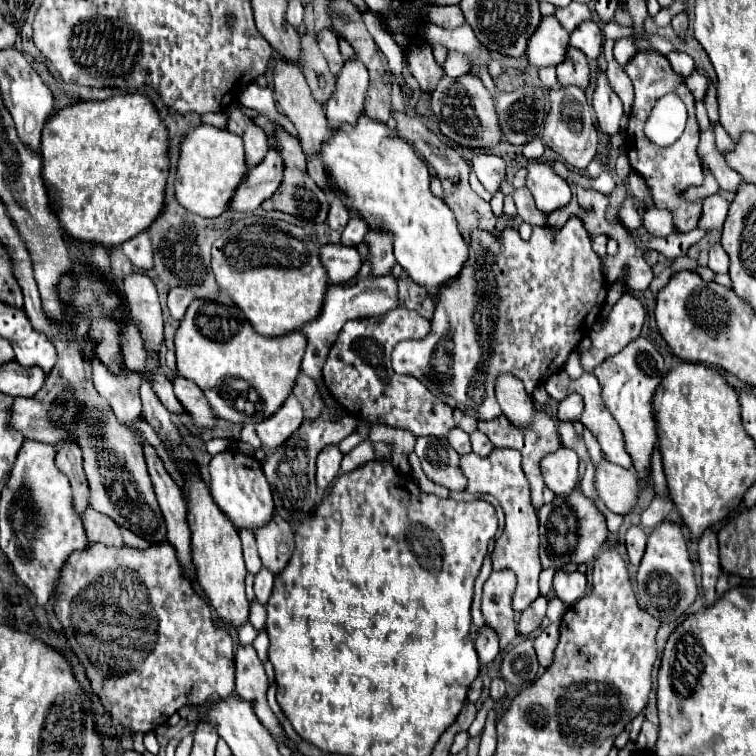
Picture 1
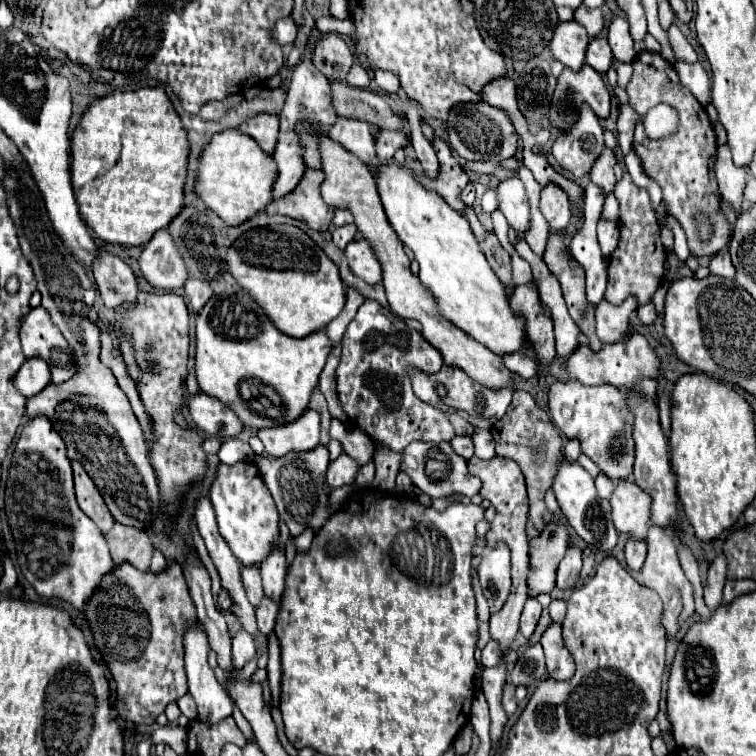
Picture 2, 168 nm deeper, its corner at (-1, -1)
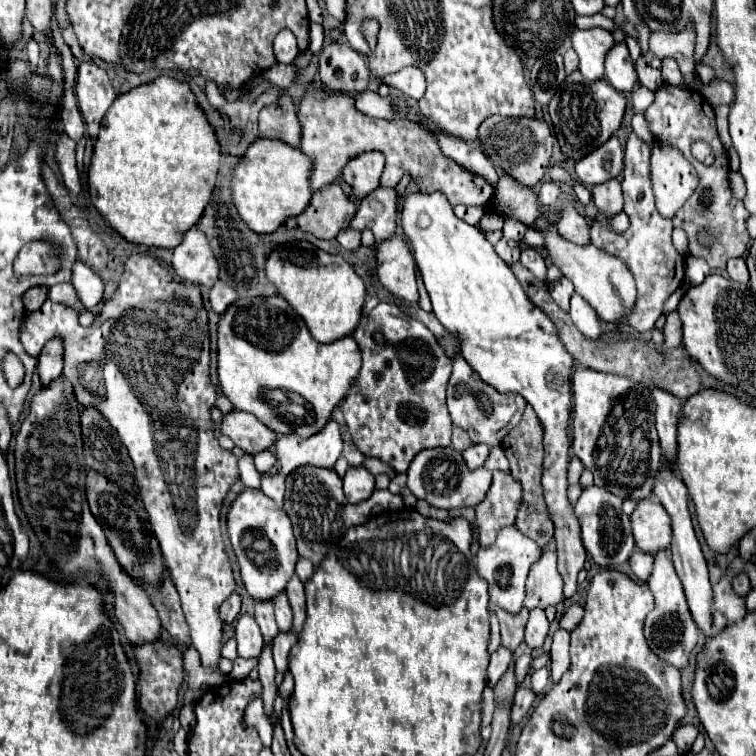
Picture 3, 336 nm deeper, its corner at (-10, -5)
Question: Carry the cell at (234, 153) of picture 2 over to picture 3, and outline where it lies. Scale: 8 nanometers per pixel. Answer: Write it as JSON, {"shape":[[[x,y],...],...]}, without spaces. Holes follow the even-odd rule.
{"shape":[[[273,138],[255,140],[233,172],[233,204],[243,222],[253,232],[271,234],[283,226],[287,218],[303,214],[313,194],[309,184],[311,170],[311,158],[307,158],[299,148]]]}

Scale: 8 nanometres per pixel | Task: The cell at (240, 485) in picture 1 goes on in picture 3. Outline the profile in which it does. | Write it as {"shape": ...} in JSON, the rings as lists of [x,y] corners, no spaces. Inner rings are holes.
{"shape":[[[245,488],[237,496],[237,500],[233,502],[227,514],[227,530],[229,530],[229,538],[241,568],[241,578],[249,596],[261,602],[273,600],[277,594],[285,590],[289,578],[295,574],[295,564],[299,558],[291,522],[285,510],[281,510],[261,490]]]}

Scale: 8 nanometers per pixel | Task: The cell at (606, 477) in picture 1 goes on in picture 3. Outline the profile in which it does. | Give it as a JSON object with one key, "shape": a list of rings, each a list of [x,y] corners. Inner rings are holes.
{"shape":[[[645,498],[637,502],[637,508],[631,516],[631,526],[635,534],[635,544],[645,554],[667,552],[671,548],[671,520],[663,504]]]}

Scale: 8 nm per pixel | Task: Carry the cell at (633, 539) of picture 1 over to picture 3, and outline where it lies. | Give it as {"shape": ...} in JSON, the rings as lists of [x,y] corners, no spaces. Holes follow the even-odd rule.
{"shape":[[[633,552],[631,558],[629,558],[629,566],[631,566],[631,572],[639,578],[639,580],[647,580],[651,576],[651,570],[653,570],[653,560],[651,554],[643,554],[643,552]]]}

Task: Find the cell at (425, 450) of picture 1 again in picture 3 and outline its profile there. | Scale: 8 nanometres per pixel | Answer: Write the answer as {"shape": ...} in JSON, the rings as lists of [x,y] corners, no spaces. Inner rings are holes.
{"shape":[[[435,448],[419,452],[407,470],[407,488],[419,498],[435,508],[475,508],[487,496],[491,486],[491,472],[487,468],[469,470],[463,456],[453,448]]]}

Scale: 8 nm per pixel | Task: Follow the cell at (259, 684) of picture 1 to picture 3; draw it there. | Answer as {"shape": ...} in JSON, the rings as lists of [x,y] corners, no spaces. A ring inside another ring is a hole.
{"shape":[[[241,614],[237,620],[237,628],[235,628],[235,638],[239,644],[239,656],[243,658],[255,658],[261,654],[263,650],[263,638],[259,632],[259,626],[255,622],[253,616]]]}

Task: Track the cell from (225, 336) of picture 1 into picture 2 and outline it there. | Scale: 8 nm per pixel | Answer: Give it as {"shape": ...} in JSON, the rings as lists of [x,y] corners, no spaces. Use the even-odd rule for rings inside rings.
{"shape":[[[246,292],[212,296],[196,318],[196,380],[204,394],[218,398],[250,428],[270,428],[294,422],[308,406],[310,394],[330,354],[330,340],[322,330],[304,338],[292,338],[274,330],[268,316],[256,306]]]}

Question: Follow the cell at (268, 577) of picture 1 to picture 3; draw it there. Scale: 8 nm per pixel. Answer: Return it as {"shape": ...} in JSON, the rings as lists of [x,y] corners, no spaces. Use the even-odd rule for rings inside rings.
{"shape":[[[281,632],[275,642],[273,642],[273,660],[277,666],[277,672],[285,674],[287,672],[287,664],[289,664],[289,650],[295,646],[298,641],[299,634],[295,632]]]}

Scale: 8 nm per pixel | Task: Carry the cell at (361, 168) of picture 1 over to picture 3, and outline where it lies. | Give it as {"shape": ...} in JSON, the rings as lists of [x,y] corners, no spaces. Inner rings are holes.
{"shape":[[[417,192],[417,194],[407,196],[403,200],[401,220],[403,220],[405,238],[411,242],[423,284],[431,296],[433,314],[447,328],[447,332],[459,340],[461,356],[479,374],[479,378],[487,382],[489,386],[493,386],[495,390],[521,394],[527,400],[527,404],[533,406],[543,426],[545,458],[543,458],[541,486],[543,486],[543,496],[545,496],[545,508],[547,512],[551,512],[551,520],[555,524],[557,570],[565,582],[563,596],[571,598],[577,590],[577,574],[587,560],[587,552],[583,548],[581,534],[579,534],[579,518],[575,518],[573,506],[567,500],[567,486],[569,486],[567,468],[569,468],[569,448],[571,448],[567,430],[569,430],[569,416],[573,408],[571,372],[575,368],[575,358],[571,358],[569,350],[559,340],[559,334],[551,318],[547,318],[547,314],[543,314],[543,310],[539,310],[527,298],[525,290],[519,286],[519,280],[513,276],[511,268],[495,254],[487,238],[477,230],[477,226],[469,226],[457,218],[447,198],[443,198],[443,194],[439,192],[419,194]]]}

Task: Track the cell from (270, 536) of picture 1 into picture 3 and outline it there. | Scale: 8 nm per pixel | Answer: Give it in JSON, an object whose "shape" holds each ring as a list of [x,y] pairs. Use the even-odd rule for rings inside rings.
{"shape":[[[281,592],[277,598],[275,598],[275,618],[277,618],[277,626],[281,632],[289,632],[291,626],[293,626],[293,612],[291,612],[291,606],[287,602],[287,594]]]}

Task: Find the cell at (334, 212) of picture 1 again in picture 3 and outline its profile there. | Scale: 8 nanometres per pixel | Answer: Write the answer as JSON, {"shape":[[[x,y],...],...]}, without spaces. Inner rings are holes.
{"shape":[[[377,188],[365,196],[357,206],[357,216],[351,222],[351,228],[365,230],[369,228],[377,240],[387,240],[395,236],[397,228],[397,196],[393,188]]]}

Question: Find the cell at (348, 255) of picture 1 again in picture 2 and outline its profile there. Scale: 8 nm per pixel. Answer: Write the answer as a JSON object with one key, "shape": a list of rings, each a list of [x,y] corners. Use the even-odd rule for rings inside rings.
{"shape":[[[366,240],[350,242],[344,252],[346,252],[348,264],[350,264],[350,270],[354,276],[362,278],[368,284],[378,284],[382,280],[382,268]]]}

